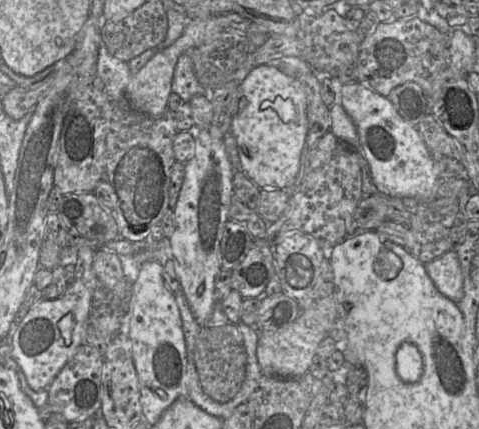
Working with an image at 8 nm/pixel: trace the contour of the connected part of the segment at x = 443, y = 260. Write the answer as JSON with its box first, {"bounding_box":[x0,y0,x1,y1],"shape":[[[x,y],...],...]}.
{"bounding_box":[426,250,463,303],"shape":[[[450,250],[427,264],[426,271],[439,292],[455,303],[463,296],[463,275],[455,250]]]}

